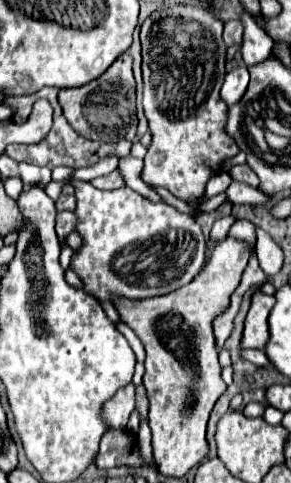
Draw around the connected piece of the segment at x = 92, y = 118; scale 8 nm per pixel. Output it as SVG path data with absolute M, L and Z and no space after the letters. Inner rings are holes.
M121 54L95 82L79 86L75 90L59 90L59 104L67 122L77 134L97 142L133 140L137 130L135 116L135 78L133 78L131 54Z

